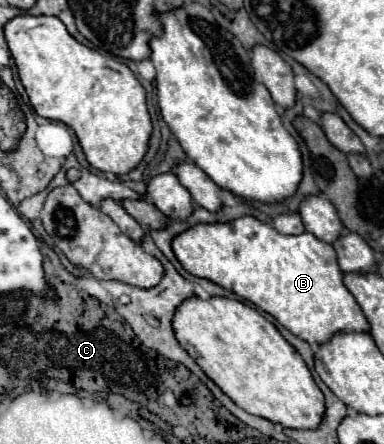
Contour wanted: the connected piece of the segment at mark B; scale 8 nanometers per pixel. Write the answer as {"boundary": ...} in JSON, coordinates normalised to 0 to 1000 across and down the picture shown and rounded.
{"boundary":[[[635,484],[604,493],[599,502],[516,502],[453,534],[448,561],[490,615],[547,628],[573,646],[609,655],[620,669],[656,678],[672,696],[703,705],[755,750],[797,764],[818,782],[859,764],[875,745],[958,745],[938,687],[891,637],[891,610],[870,583],[870,561],[802,520],[781,529],[734,529],[688,498]]]}

